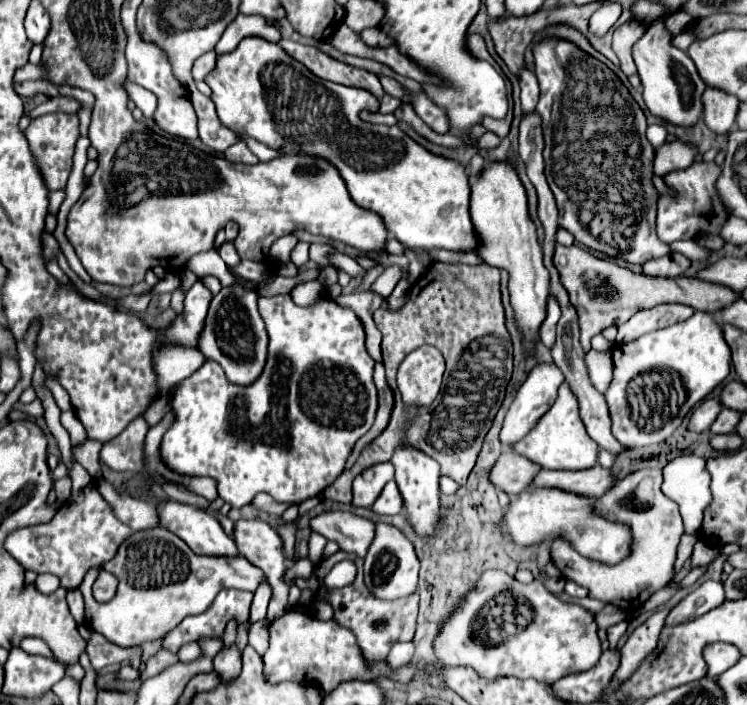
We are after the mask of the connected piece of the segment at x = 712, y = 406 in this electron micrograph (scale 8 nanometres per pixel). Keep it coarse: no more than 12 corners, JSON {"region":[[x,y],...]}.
{"region":[[719,400],[693,410],[687,428],[705,432],[721,412]]}

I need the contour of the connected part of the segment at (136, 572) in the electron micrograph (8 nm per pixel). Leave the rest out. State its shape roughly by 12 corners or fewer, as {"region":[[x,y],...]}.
{"region":[[157,526],[103,566],[115,596],[79,590],[117,646],[165,638],[221,588],[255,592],[245,556],[199,556]]}

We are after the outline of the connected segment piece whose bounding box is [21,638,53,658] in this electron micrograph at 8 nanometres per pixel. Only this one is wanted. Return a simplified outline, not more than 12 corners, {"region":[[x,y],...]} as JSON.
{"region":[[27,638],[21,648],[27,654],[41,654],[53,658],[51,650],[39,638]]}

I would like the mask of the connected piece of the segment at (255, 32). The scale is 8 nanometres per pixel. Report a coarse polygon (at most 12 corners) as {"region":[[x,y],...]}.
{"region":[[239,14],[215,46],[227,54],[247,36],[279,42],[281,32],[263,16]]}

